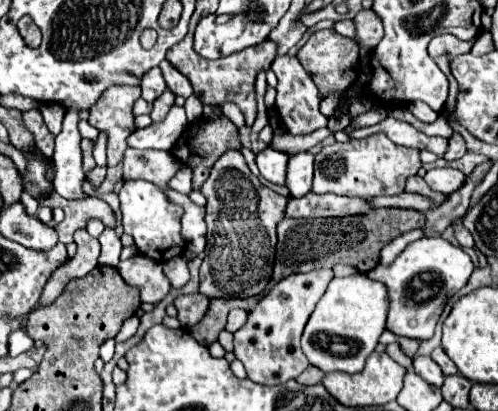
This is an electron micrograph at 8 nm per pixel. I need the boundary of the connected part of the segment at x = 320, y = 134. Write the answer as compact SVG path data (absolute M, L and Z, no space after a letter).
M324 129L324 131L314 131L312 135L306 135L306 137L294 137L290 133L276 133L272 137L272 143L268 147L274 147L274 149L280 149L284 153L298 153L298 151L308 151L312 149L312 145L320 143L324 137L332 135L332 131Z

